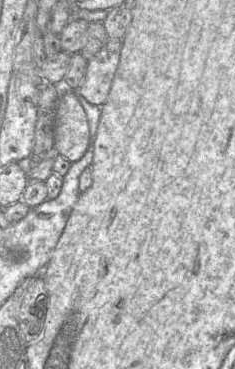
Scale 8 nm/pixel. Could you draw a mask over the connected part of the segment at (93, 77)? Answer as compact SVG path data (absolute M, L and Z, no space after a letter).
M109 38L103 48L88 61L86 76L77 90L77 95L85 98L89 103L101 107L108 98L112 81L115 76L122 50L123 39Z

